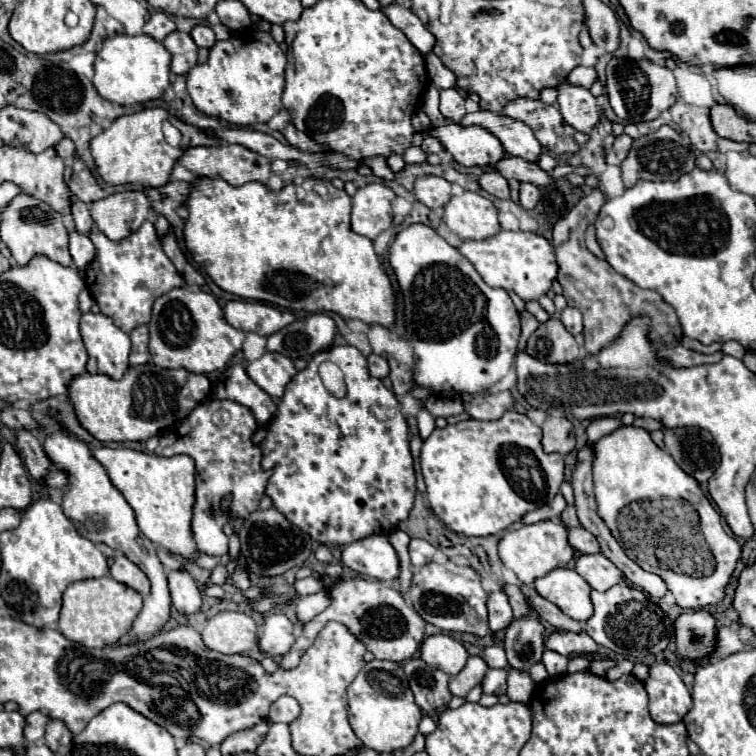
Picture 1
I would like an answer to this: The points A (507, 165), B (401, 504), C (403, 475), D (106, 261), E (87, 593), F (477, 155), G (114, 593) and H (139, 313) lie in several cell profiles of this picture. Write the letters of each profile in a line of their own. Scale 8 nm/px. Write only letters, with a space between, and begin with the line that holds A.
A
B C
D H
E G
F

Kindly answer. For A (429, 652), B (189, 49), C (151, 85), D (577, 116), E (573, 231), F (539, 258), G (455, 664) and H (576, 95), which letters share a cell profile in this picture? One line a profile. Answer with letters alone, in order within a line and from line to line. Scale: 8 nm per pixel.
A G
B
C
D H
E
F

